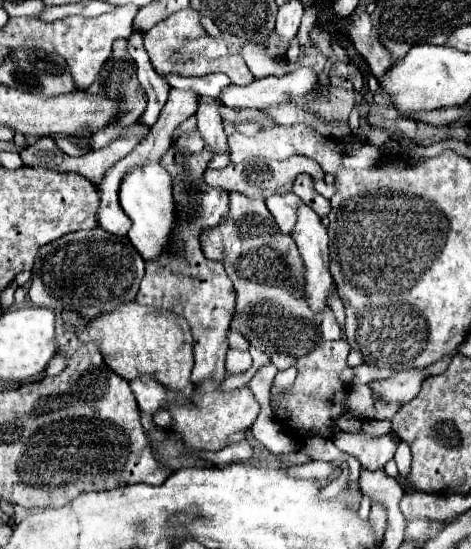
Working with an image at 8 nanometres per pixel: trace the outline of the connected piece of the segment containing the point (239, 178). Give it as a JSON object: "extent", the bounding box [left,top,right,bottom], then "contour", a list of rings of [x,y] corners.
{"extent":[204,156,324,198],"contour":[[[292,156],[284,162],[276,162],[276,160],[268,160],[268,158],[250,158],[250,160],[244,160],[240,164],[230,164],[222,170],[212,170],[208,168],[204,172],[204,182],[212,188],[224,188],[226,192],[240,192],[240,194],[246,194],[250,198],[256,198],[256,196],[262,196],[262,198],[268,198],[272,194],[284,194],[284,192],[290,192],[292,190],[292,184],[296,180],[298,174],[310,174],[314,180],[322,180],[324,178],[324,172],[320,168],[320,164],[308,156]]]}

